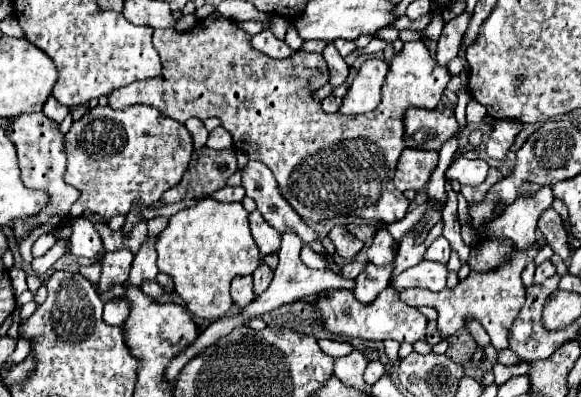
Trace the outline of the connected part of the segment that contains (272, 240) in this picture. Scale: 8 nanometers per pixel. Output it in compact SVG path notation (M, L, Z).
M259 211L249 213L249 227L251 227L251 235L253 235L261 255L279 251L279 233L271 225L267 225L267 221L261 217Z

